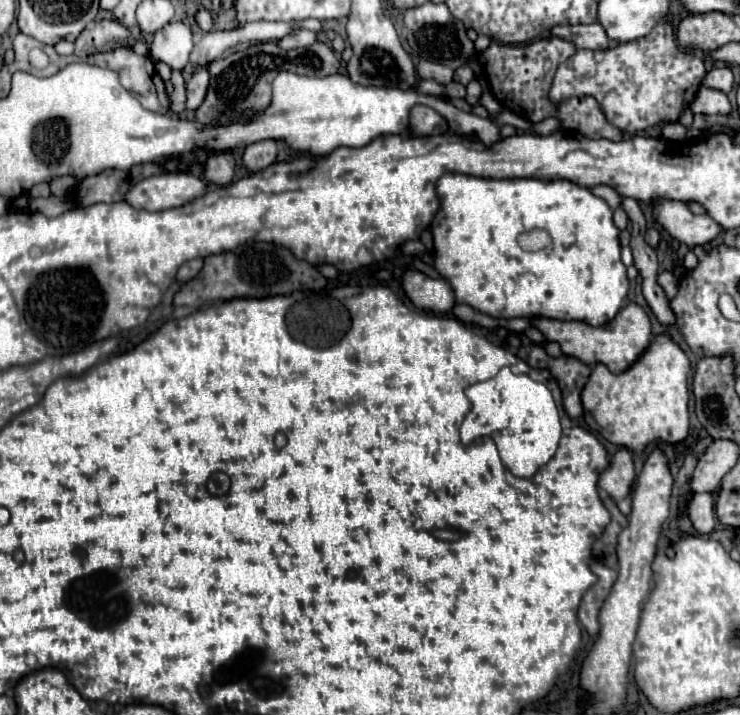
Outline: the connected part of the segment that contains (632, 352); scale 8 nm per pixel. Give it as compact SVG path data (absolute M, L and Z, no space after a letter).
M627 304L617 312L617 316L603 328L593 328L585 322L563 322L563 320L553 320L553 318L543 318L543 316L533 316L531 326L541 330L547 340L559 342L563 354L575 356L581 362L595 366L595 364L605 364L613 374L619 374L627 370L637 356L649 346L651 340L651 322L645 310L637 304Z

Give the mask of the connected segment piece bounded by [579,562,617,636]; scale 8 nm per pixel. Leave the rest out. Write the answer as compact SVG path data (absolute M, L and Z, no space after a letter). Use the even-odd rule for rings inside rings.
M591 562L591 570L593 574L599 578L583 596L581 600L581 606L579 606L579 622L585 626L585 630L591 634L591 636L597 636L599 632L599 608L603 606L605 598L609 596L611 592L611 586L613 582L617 580L617 572L599 564L599 562Z

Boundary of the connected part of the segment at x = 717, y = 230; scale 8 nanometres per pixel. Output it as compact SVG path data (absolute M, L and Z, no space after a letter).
M667 200L667 204L653 204L655 218L663 228L677 238L679 242L685 242L689 248L697 244L713 242L719 234L723 234L723 226L717 224L711 216L695 216L683 202Z

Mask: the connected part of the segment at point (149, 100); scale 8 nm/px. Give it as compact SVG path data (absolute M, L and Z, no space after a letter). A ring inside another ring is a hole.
M117 48L115 52L107 52L107 68L119 74L121 86L139 96L145 108L161 114L169 110L167 102L161 100L161 82L155 78L155 64L149 56L139 56L127 48Z

